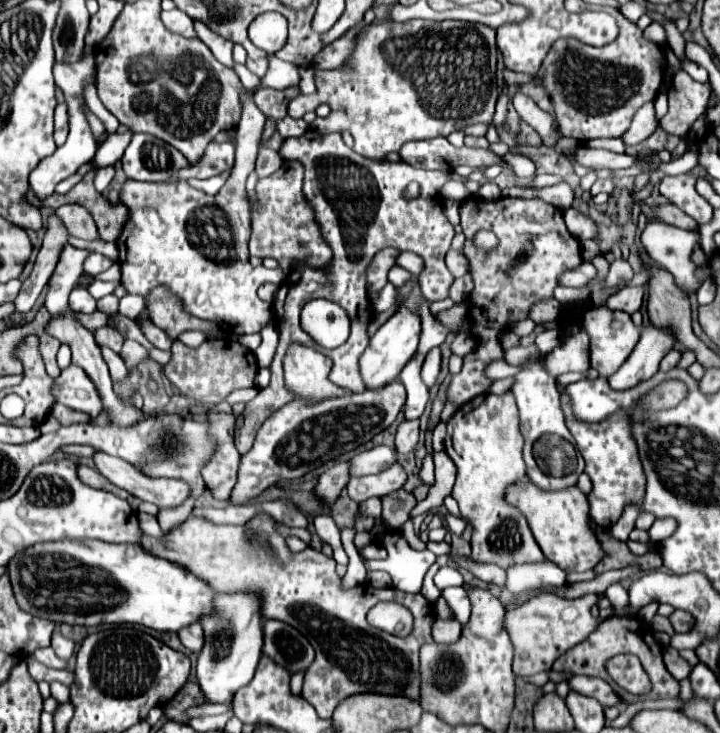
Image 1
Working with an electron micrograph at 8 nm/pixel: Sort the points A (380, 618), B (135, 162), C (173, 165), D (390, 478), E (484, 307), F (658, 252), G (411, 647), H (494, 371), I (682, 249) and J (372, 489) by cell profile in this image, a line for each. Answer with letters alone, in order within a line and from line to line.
A
B C
D J
E
F I
G
H

